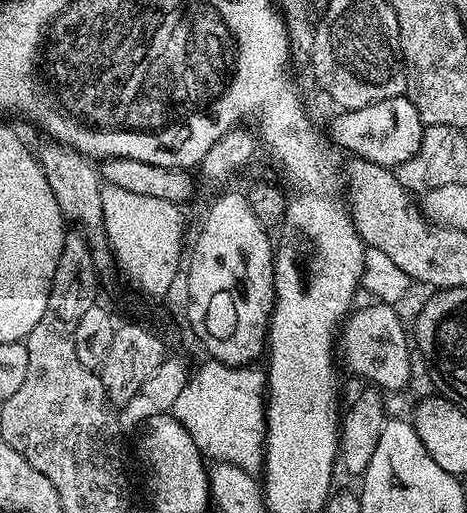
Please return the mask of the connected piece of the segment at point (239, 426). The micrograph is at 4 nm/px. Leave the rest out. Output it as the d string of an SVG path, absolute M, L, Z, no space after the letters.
M212 359L206 360L206 365L201 365L189 378L189 385L183 387L183 392L179 394L179 399L175 399L173 408L171 410L172 416L186 429L187 434L191 435L194 440L195 447L198 448L201 455L210 462L216 463L219 461L226 461L233 463L235 467L241 467L243 471L257 475L262 472L265 463L265 402L267 400L267 373L264 368L253 369L252 364L248 365L225 365L221 361L214 361Z

